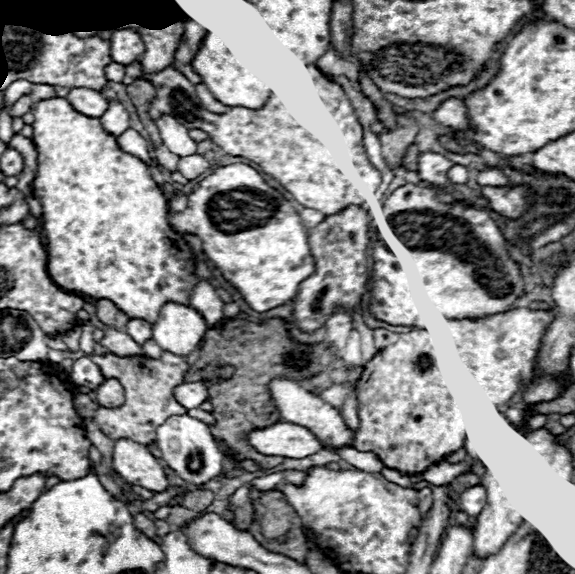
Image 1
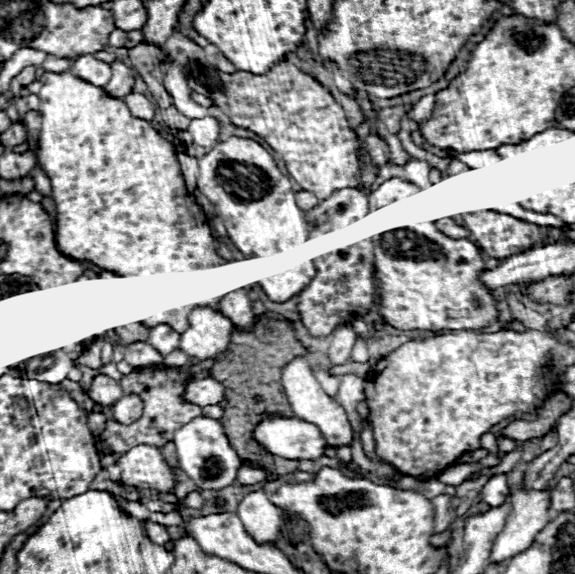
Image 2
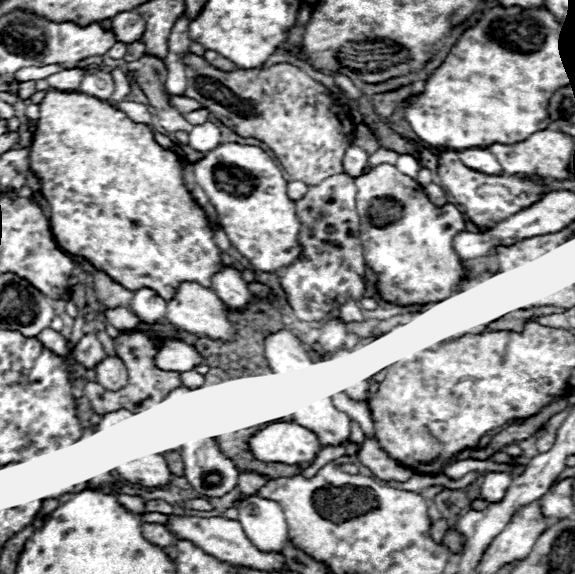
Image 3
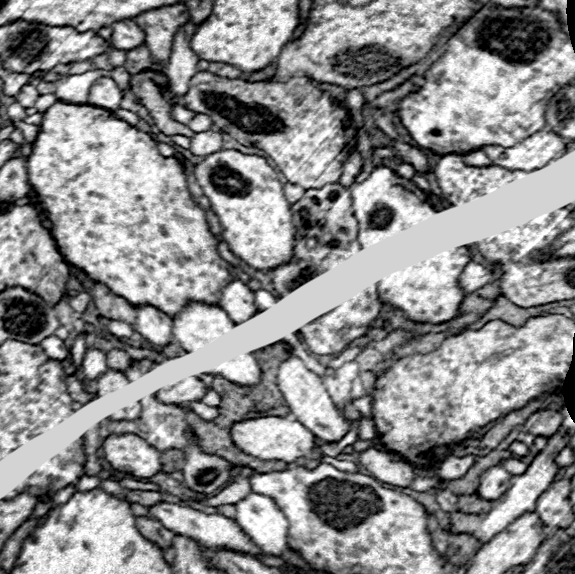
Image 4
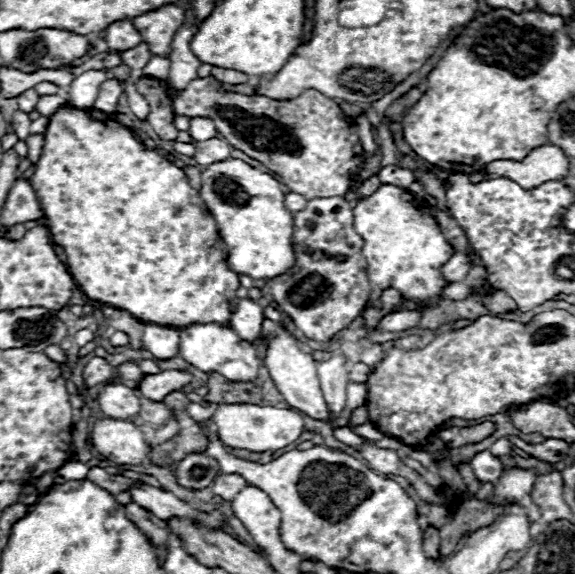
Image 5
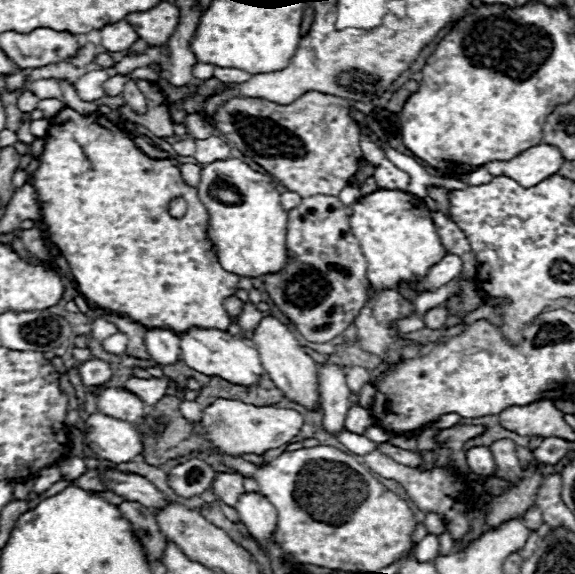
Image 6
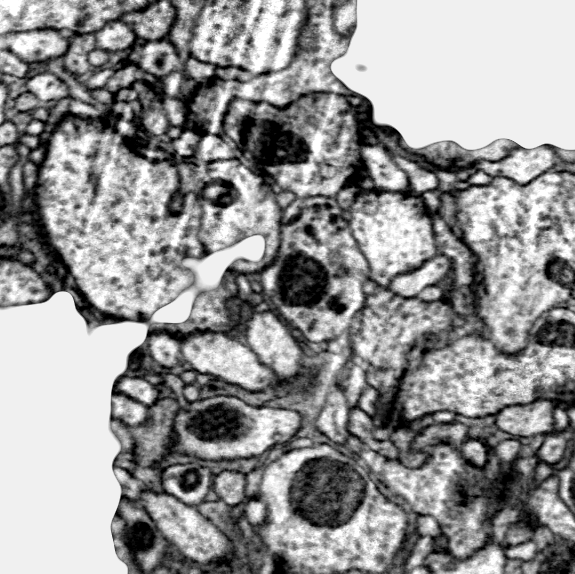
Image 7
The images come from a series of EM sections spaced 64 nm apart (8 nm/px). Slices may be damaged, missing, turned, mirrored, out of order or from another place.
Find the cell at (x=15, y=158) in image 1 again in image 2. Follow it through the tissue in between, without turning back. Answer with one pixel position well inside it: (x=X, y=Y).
(x=18, y=134)

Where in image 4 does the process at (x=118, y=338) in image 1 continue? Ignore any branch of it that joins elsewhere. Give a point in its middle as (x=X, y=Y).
(x=118, y=329)

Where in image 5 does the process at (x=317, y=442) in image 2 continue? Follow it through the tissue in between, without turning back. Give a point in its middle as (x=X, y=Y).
(x=264, y=429)

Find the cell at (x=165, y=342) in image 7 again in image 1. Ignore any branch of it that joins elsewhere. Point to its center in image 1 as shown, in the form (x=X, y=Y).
(x=141, y=331)

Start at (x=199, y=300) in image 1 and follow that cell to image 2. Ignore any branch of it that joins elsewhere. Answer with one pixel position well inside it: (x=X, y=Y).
(x=236, y=305)

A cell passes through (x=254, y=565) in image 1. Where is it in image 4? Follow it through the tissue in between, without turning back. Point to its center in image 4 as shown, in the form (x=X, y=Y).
(x=215, y=529)

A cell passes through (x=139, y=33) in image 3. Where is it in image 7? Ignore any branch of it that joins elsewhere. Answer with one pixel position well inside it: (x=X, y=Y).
(x=115, y=36)

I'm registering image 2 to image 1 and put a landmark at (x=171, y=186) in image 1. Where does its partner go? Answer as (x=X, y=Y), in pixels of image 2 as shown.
(x=184, y=151)

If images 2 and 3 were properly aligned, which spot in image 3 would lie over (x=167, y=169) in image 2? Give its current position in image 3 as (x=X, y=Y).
(x=166, y=172)

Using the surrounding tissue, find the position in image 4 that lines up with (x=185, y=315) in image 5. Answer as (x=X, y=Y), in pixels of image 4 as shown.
(x=179, y=304)

